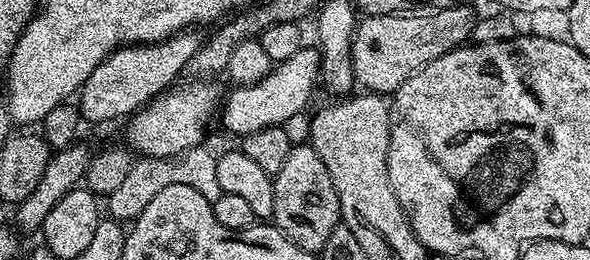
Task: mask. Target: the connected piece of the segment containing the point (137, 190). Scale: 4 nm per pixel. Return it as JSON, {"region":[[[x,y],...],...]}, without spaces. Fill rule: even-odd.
{"region":[[[203,146],[189,148],[180,156],[149,156],[136,159],[126,178],[123,178],[122,185],[107,198],[105,206],[108,215],[119,222],[131,222],[142,212],[143,206],[147,206],[151,198],[159,194],[159,190],[169,185],[191,186],[210,203],[217,201],[221,197],[222,190],[216,175],[216,160],[216,155],[211,154]]]}

